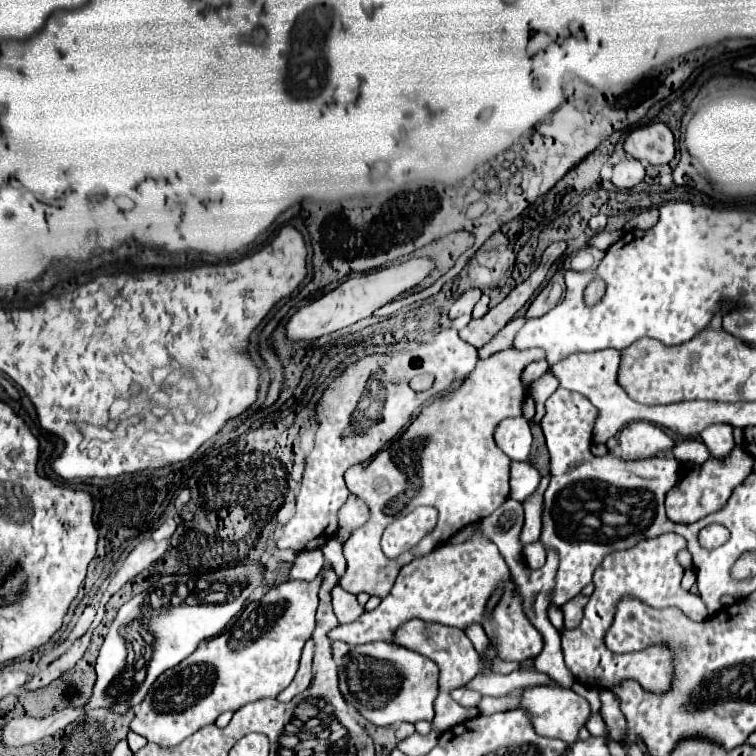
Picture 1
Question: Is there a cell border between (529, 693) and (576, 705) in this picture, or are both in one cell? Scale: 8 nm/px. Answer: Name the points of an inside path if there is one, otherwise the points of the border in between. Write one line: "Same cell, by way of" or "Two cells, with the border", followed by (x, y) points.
Same cell, by way of (555, 708), (558, 719), (570, 714)

